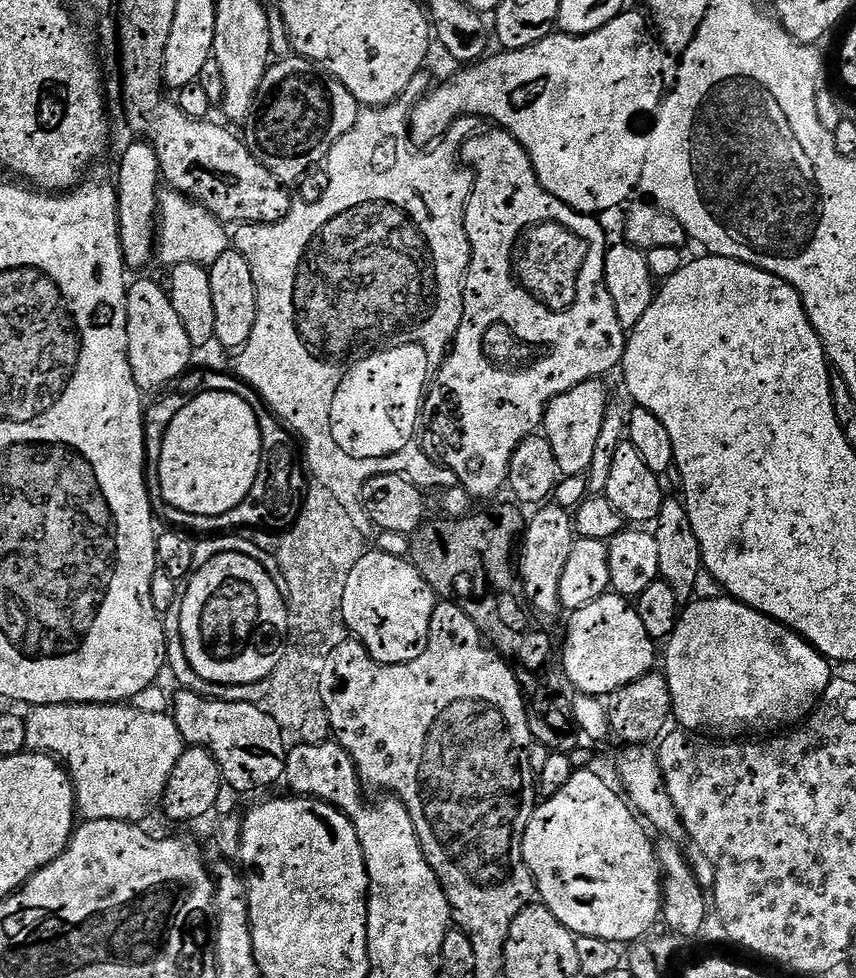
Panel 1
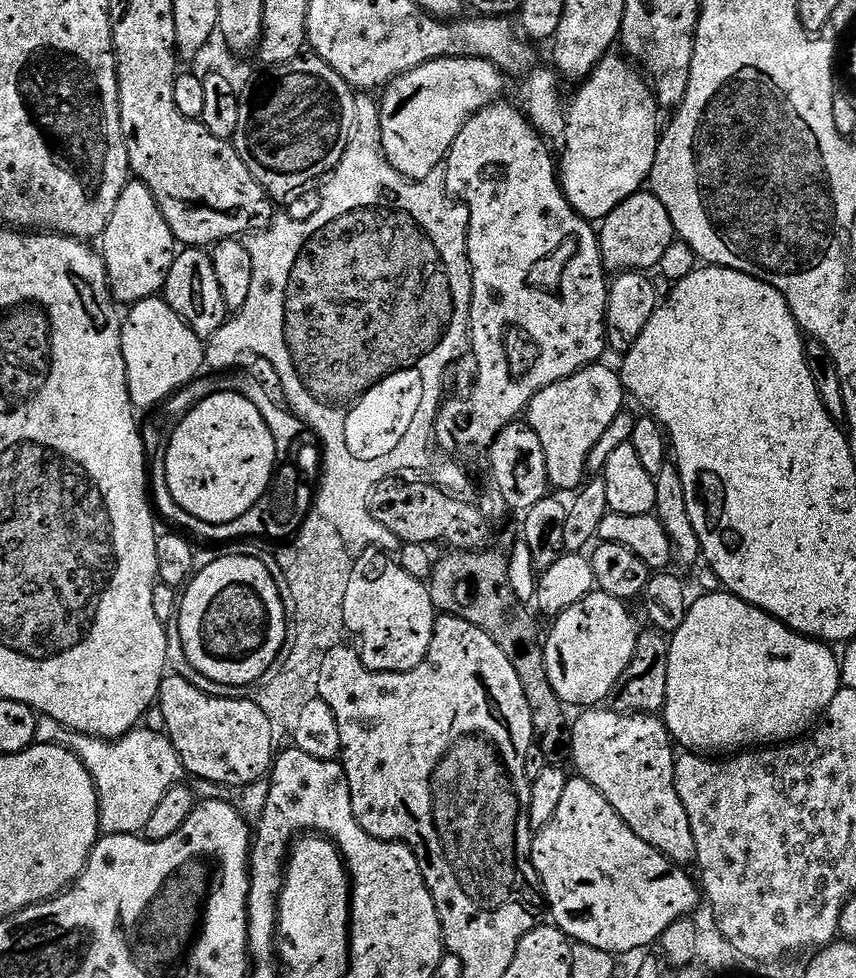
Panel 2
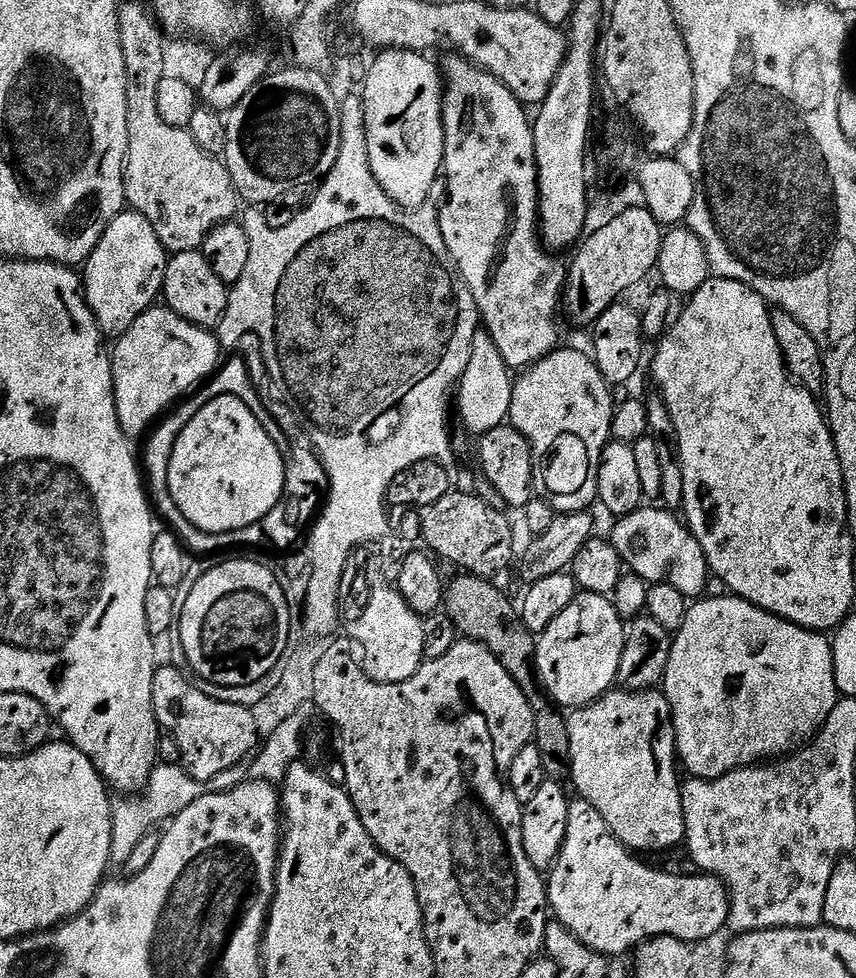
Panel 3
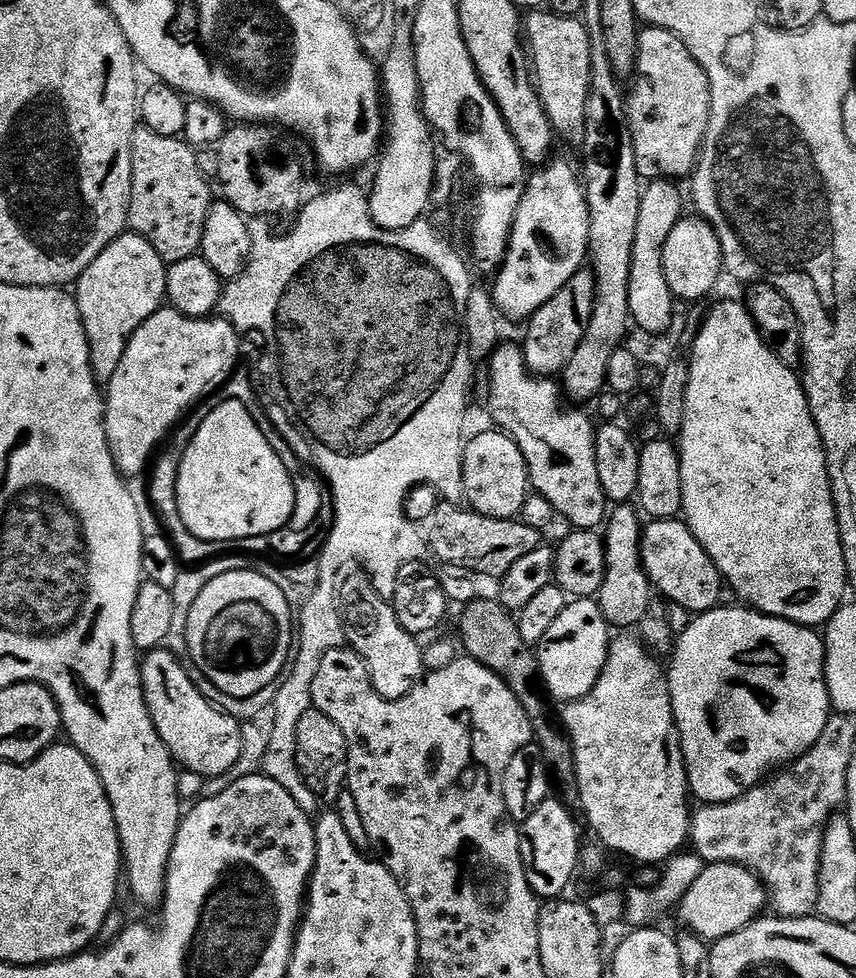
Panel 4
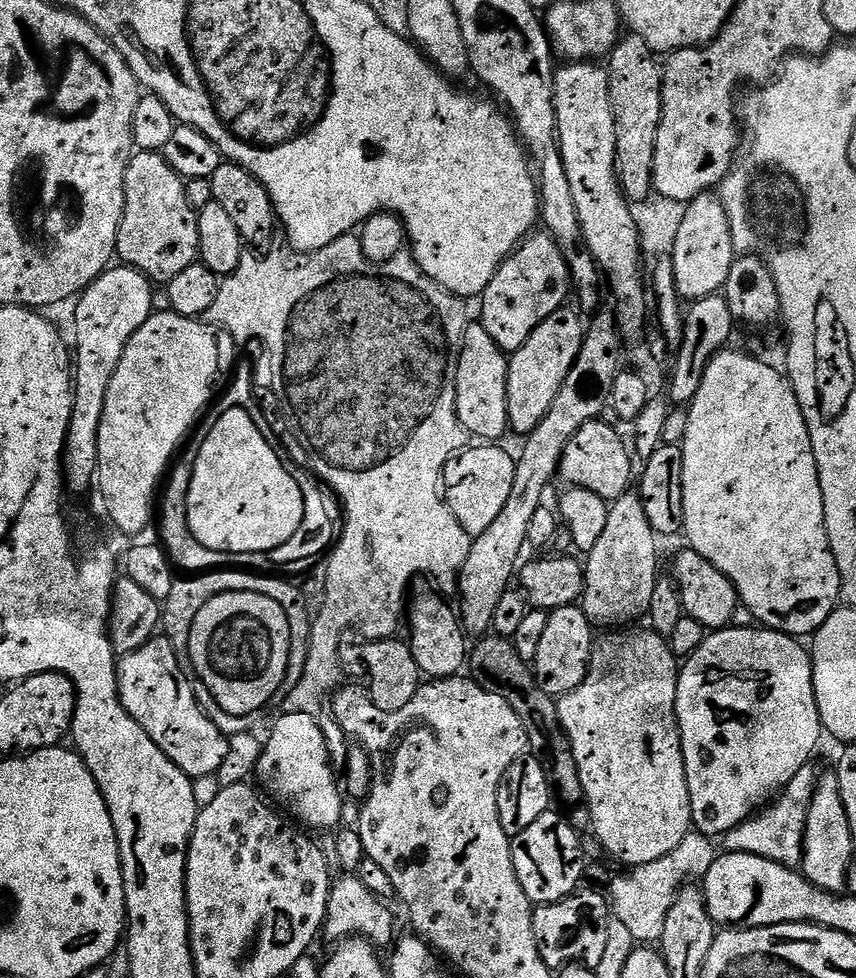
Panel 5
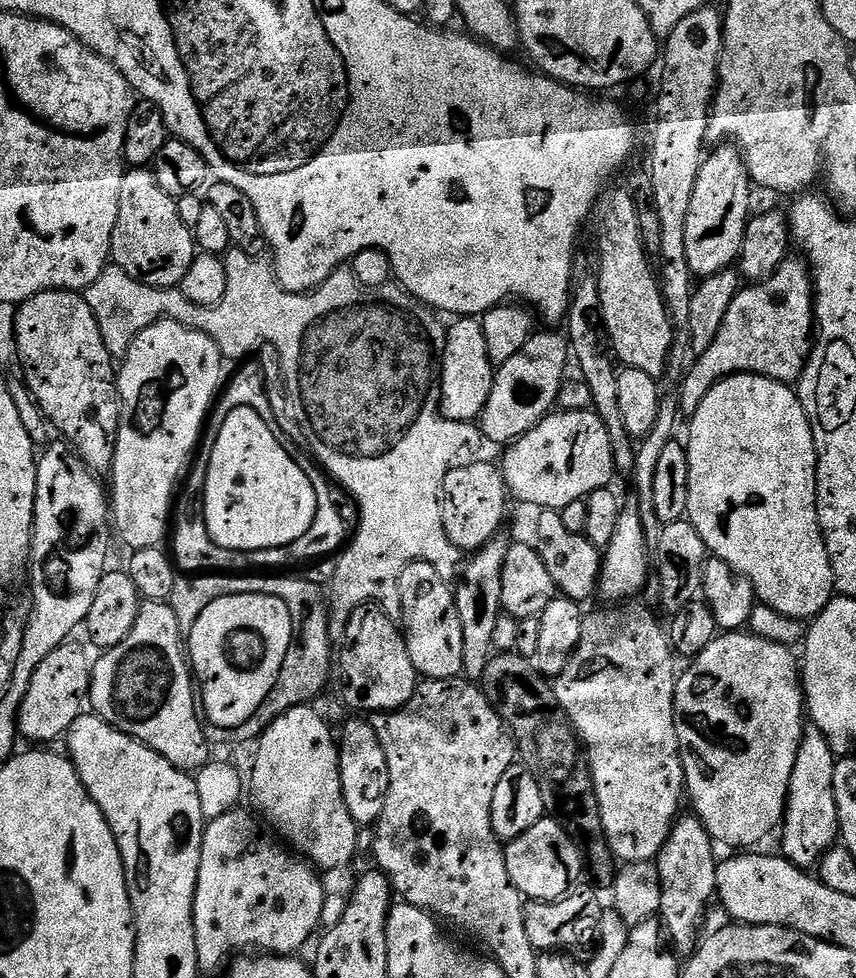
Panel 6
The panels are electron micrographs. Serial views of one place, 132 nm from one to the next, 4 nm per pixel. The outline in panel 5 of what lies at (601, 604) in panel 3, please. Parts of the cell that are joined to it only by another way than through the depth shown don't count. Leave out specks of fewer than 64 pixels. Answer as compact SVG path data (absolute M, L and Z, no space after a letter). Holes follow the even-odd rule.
M580 606L553 608L548 612L546 630L542 634L542 642L538 645L538 654L534 661L536 681L548 697L565 696L586 678L594 643L592 628L593 621L588 620L587 614Z

